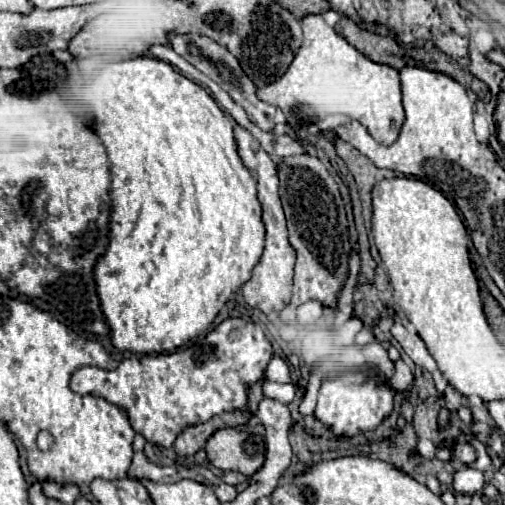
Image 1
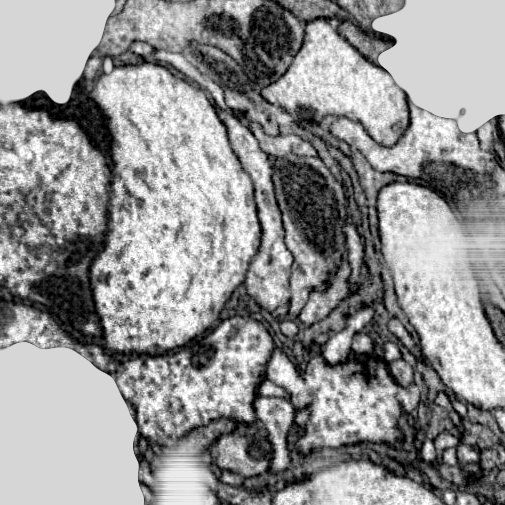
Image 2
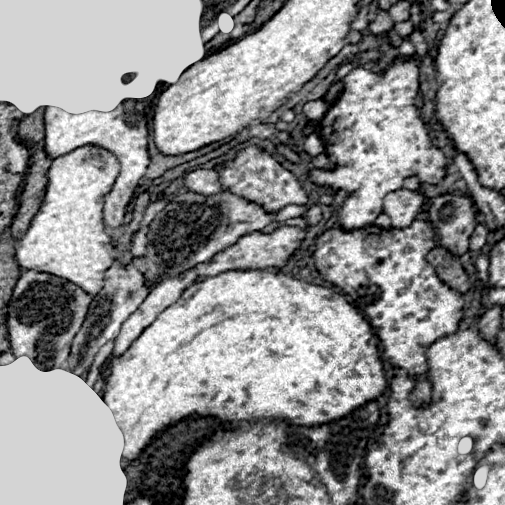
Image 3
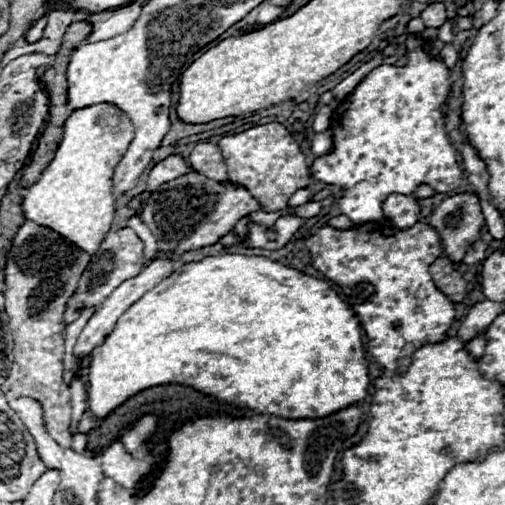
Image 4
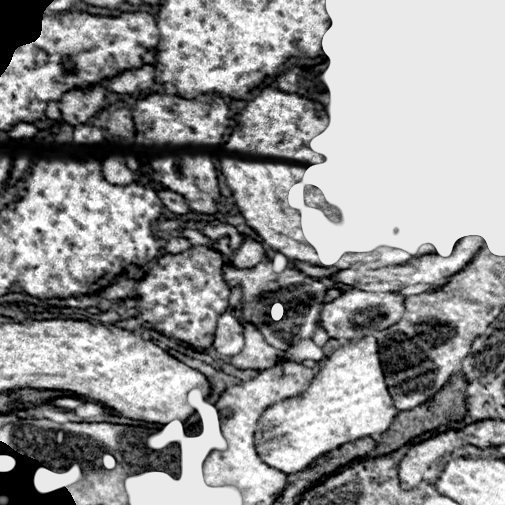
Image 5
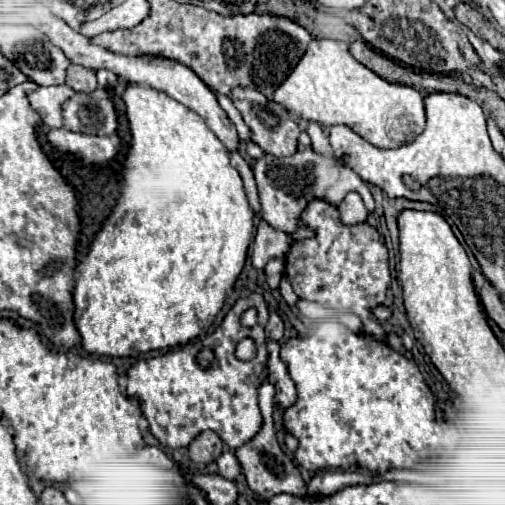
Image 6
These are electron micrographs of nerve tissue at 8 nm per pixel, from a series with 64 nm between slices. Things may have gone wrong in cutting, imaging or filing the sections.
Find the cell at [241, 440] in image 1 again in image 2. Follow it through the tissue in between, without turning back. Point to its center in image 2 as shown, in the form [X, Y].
[249, 456]

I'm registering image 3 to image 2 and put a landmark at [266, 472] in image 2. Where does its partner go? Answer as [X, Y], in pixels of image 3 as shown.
[464, 202]

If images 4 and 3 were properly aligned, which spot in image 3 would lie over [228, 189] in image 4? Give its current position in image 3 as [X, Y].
[221, 210]

